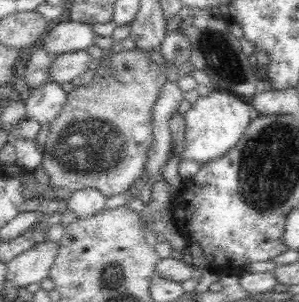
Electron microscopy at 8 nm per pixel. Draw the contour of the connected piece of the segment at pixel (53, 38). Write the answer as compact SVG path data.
M65 19L51 25L42 45L52 53L62 54L87 49L97 36L92 23Z

